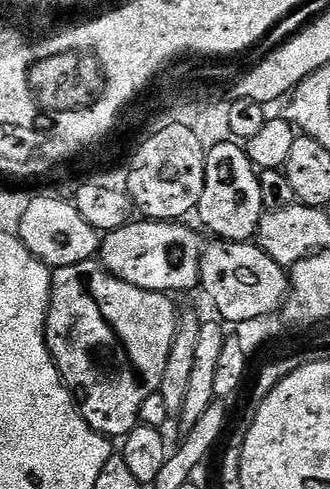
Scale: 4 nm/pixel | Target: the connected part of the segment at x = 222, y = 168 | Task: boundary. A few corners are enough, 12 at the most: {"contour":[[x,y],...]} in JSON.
{"contour":[[240,142],[207,151],[195,212],[206,232],[248,243],[266,213]]}

